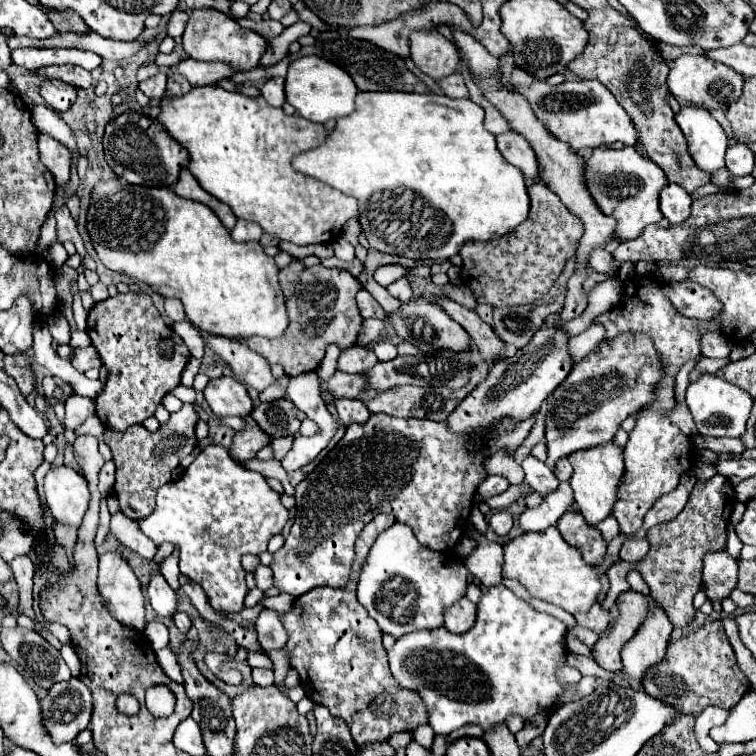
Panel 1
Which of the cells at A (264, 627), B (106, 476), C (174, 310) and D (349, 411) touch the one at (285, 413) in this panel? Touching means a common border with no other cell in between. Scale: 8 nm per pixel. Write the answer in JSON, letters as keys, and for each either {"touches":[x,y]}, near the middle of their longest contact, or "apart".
{"A":"apart","B":"apart","C":"apart","D":"apart"}

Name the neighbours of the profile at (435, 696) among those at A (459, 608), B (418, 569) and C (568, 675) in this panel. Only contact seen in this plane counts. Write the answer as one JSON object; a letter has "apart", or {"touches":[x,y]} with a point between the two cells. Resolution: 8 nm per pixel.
{"A":{"touches":[467,630]},"B":{"touches":[419,629]},"C":{"touches":[556,675]}}

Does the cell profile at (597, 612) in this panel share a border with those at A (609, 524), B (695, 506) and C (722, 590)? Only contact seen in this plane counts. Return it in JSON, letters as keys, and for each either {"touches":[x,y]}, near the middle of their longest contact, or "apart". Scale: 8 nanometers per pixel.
{"A":"apart","B":{"touches":[603,607]},"C":"apart"}

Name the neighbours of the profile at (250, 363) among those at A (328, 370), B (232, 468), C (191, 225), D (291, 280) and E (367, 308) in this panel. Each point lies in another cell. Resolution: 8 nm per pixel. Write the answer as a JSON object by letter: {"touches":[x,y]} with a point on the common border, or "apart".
{"A":"apart","B":"apart","C":{"touches":[225,337]},"D":{"touches":[257,352]},"E":"apart"}

